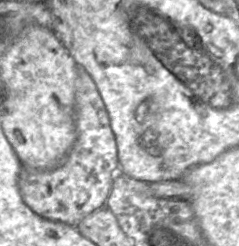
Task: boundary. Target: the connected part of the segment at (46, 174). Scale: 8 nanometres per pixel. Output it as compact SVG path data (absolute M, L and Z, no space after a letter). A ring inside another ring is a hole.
M77 65L74 121L76 139L64 161L52 169L22 166L18 189L24 203L37 215L77 226L87 215L105 206L114 175L119 169L117 146L109 116L98 89L82 67Z

